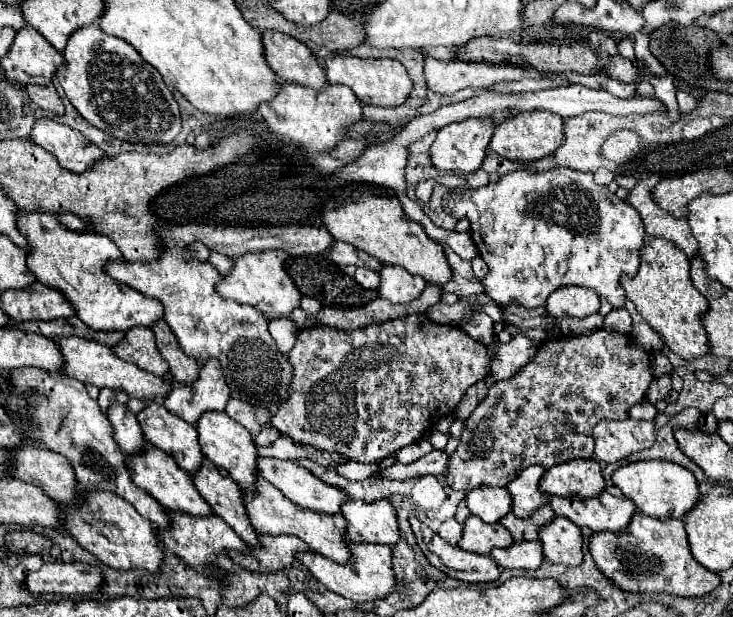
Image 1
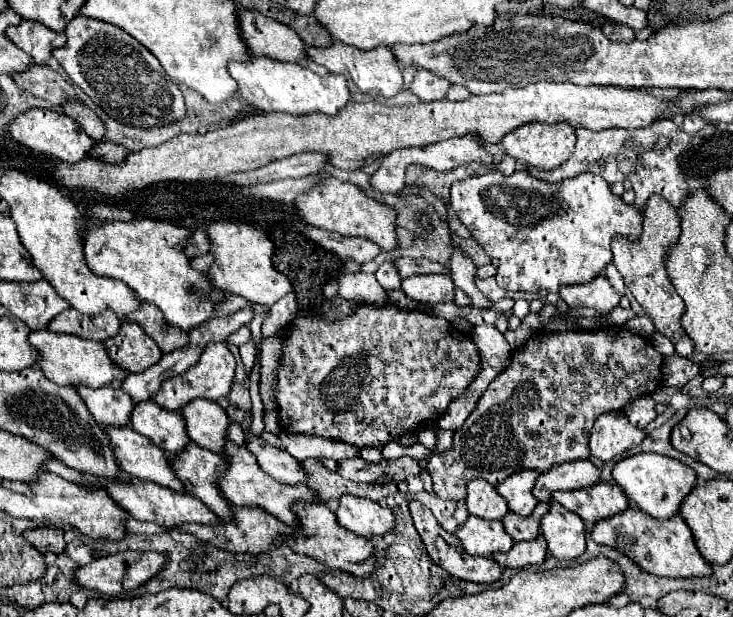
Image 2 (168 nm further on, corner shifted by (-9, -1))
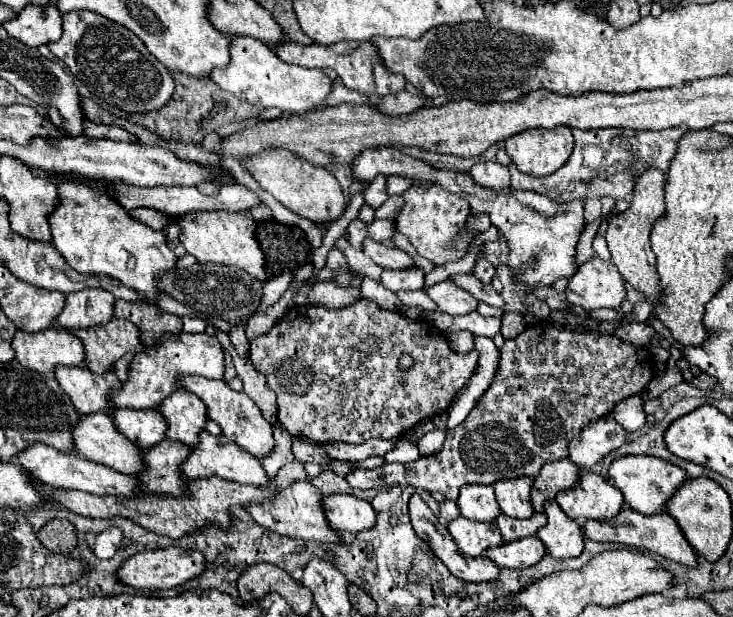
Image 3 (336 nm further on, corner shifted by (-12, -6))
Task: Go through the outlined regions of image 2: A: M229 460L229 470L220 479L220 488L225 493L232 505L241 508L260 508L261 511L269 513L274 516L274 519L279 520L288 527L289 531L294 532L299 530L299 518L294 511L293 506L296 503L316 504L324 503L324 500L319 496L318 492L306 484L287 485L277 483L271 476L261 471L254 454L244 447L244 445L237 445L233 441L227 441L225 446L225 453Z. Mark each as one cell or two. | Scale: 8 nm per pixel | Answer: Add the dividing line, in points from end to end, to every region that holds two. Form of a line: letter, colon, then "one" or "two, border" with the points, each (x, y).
A: one

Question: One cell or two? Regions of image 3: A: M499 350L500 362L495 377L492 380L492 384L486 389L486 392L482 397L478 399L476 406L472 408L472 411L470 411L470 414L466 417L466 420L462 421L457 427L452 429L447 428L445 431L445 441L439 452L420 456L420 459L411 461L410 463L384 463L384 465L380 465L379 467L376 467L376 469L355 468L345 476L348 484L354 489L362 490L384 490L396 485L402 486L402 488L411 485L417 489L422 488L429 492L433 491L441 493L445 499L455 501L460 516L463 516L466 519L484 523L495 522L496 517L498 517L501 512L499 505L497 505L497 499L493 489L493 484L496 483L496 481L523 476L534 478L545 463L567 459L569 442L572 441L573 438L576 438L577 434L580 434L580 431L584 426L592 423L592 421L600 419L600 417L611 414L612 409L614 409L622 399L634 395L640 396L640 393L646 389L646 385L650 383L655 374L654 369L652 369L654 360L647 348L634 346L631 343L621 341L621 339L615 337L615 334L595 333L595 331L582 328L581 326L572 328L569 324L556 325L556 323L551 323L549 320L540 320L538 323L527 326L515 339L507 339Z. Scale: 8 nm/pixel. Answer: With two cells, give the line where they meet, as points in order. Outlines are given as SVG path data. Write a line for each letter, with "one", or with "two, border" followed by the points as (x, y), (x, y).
A: two, border (492, 485), (479, 483), (465, 484), (459, 490), (455, 500)

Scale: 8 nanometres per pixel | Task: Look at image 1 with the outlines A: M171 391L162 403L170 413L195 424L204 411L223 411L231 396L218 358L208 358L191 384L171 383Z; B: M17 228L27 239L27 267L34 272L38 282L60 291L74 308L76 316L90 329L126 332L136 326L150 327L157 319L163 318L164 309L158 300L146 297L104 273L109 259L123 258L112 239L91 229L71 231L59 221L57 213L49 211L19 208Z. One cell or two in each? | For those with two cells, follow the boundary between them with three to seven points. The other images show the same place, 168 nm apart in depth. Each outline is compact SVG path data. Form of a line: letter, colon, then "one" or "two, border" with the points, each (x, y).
A: one
B: one

